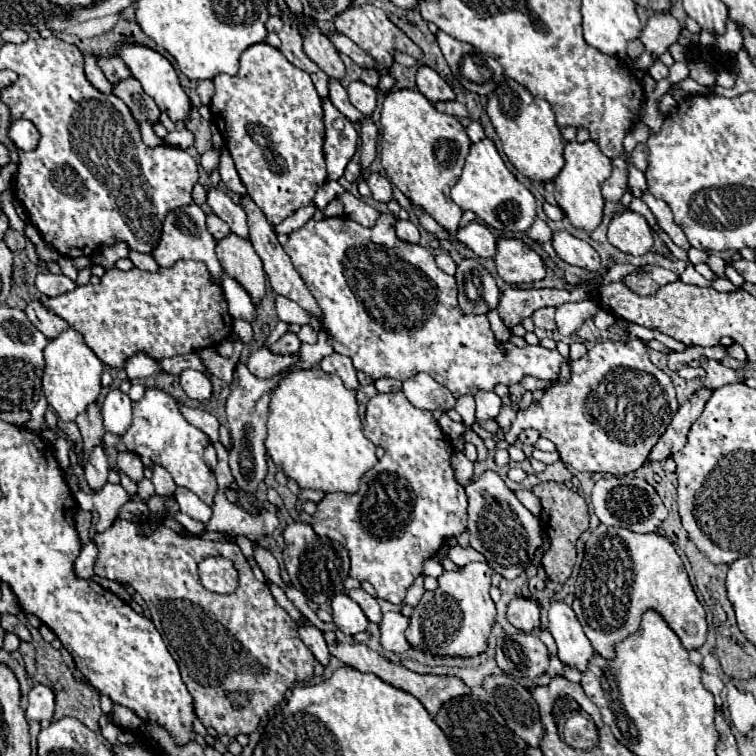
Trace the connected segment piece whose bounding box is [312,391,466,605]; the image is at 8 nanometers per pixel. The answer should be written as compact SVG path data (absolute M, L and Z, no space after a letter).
M402 391L378 393L368 401L364 435L374 445L384 449L384 457L378 463L382 471L392 475L364 475L356 493L324 495L314 513L312 527L318 535L330 537L346 547L352 563L350 577L358 581L370 581L380 599L400 605L416 573L422 571L422 561L434 557L446 539L458 537L466 531L466 493L464 487L456 481L454 469L450 465L450 457L454 453L450 439L442 433L432 411L414 407Z

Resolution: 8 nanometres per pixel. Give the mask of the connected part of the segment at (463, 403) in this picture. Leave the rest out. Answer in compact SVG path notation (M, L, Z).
M464 395L464 397L460 397L458 401L456 401L456 407L454 407L460 415L462 415L462 421L464 421L464 425L472 425L474 423L474 415L476 415L476 403L474 403L474 397L472 395Z

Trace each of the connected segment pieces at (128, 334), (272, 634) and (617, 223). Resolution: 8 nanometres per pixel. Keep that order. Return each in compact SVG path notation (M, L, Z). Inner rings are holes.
M176 261L172 267L160 267L156 273L130 269L120 271L116 267L108 269L98 285L82 285L70 293L46 299L46 305L76 331L84 335L86 345L102 359L104 365L114 369L124 369L126 361L138 353L152 359L168 359L176 355L186 355L202 351L206 347L218 347L232 335L234 319L228 313L228 303L224 299L222 287L212 279L208 267L202 261Z
M116 519L110 529L96 533L94 541L100 551L94 573L116 583L126 583L142 595L156 629L164 637L168 651L182 671L182 681L194 697L194 711L204 727L212 727L216 733L224 733L228 737L236 737L238 733L248 735L258 727L260 719L284 699L284 693L294 683L308 681L314 675L316 659L312 651L300 641L296 623L274 601L266 583L254 577L246 557L236 543L216 543L202 537L188 537L164 525L158 525L152 533L142 537L140 523L128 519ZM218 555L232 561L238 571L238 587L234 593L212 593L200 583L200 561Z
M624 211L612 219L608 241L624 253L644 255L654 247L654 231L640 213Z

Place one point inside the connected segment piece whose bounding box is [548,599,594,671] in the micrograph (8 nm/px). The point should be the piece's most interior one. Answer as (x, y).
(574, 648)

